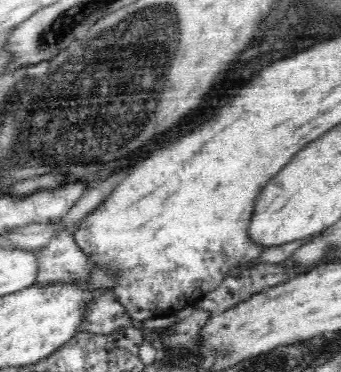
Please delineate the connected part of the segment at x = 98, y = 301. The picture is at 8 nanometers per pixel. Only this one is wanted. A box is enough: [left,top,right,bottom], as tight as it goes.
[78,289,133,334]

